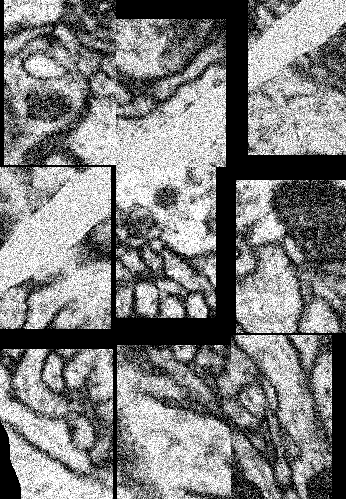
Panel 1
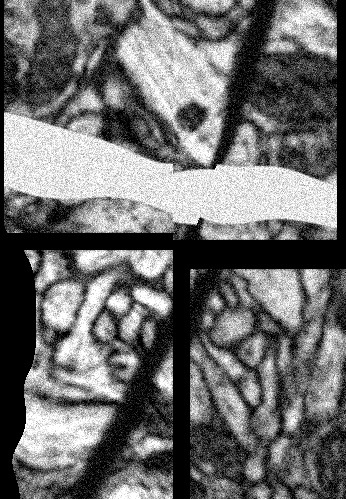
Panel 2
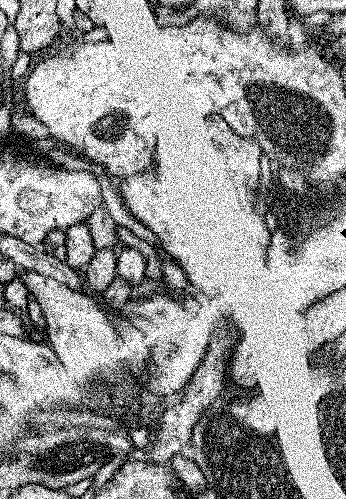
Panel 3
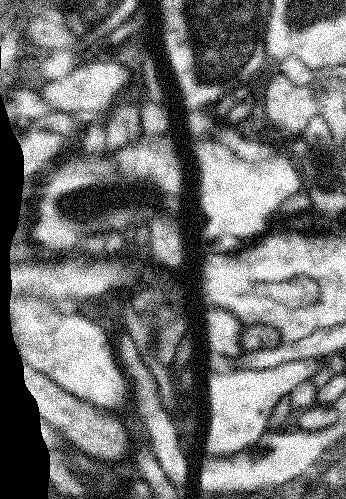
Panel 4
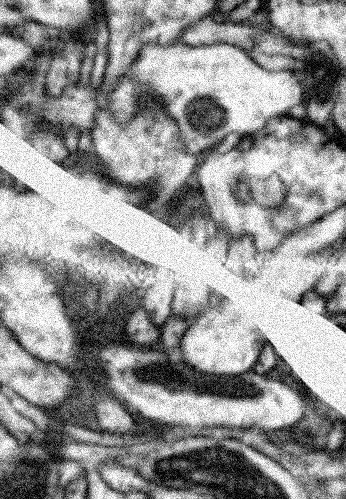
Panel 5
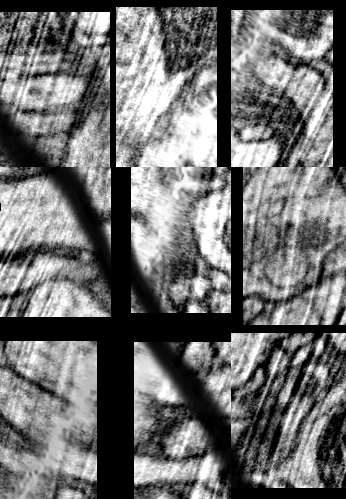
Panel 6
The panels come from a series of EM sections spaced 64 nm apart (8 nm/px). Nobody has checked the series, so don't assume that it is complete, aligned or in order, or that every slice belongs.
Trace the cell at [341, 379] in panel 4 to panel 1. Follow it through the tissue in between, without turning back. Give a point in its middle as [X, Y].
[52, 375]

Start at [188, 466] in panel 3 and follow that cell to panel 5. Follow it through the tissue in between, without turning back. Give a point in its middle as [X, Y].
[76, 492]

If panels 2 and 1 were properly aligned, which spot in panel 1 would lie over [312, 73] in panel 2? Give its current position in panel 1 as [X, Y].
[334, 199]

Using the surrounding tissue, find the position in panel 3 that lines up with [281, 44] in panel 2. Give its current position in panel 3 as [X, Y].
[281, 77]

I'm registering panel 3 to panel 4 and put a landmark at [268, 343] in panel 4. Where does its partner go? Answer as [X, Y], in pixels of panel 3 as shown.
[51, 253]

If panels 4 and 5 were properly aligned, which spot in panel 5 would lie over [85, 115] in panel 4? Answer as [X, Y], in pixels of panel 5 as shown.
[40, 28]

